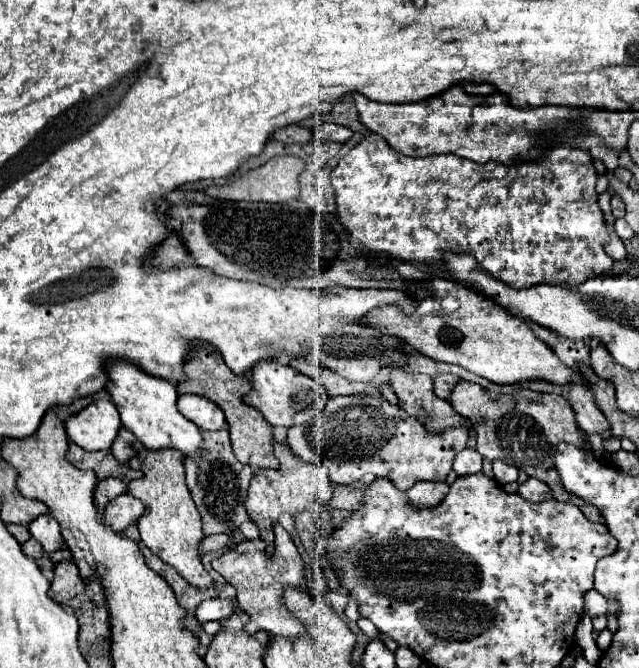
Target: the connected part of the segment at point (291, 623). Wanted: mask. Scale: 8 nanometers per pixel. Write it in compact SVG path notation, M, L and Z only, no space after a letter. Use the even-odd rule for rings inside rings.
M275 531L275 553L271 557L265 553L265 543L261 539L245 539L233 545L229 551L225 551L221 557L213 559L211 567L237 589L239 607L251 617L245 627L247 633L253 635L259 629L263 629L269 635L287 637L287 639L297 639L305 633L303 625L297 619L293 619L289 611L281 605L283 587L285 585L299 587L303 581L303 563L289 533Z

